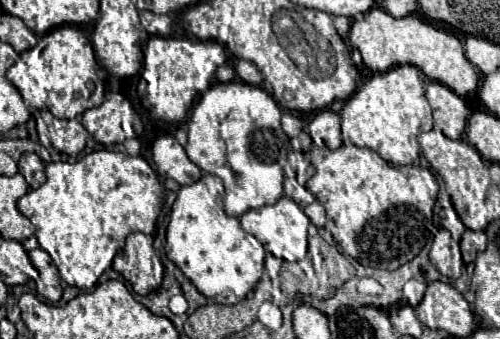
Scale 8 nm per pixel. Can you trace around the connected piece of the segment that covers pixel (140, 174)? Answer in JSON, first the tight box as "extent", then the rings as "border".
{"extent":[17,150,161,288],"border":[[[95,150],[71,162],[47,164],[47,182],[37,190],[29,190],[17,200],[17,210],[35,226],[39,246],[53,258],[61,280],[77,288],[93,288],[99,276],[111,266],[113,256],[123,248],[131,232],[153,234],[161,212],[161,182],[155,170],[141,156],[127,156],[111,150]]]}

